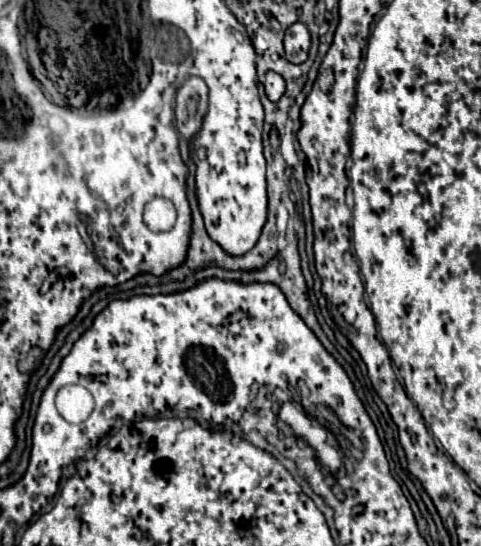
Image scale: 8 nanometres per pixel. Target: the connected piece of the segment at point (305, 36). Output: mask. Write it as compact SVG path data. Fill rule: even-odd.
M297 21L285 31L285 57L291 63L303 63L309 51L309 31L307 27Z

